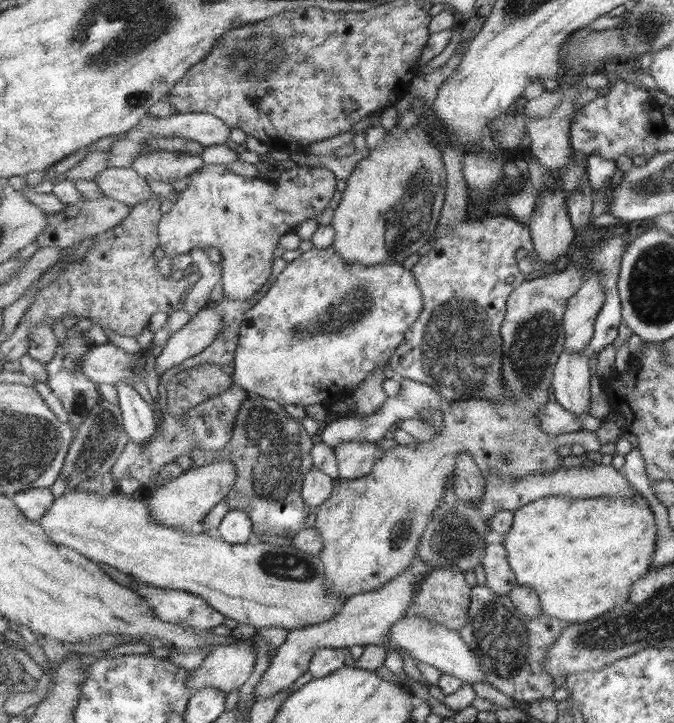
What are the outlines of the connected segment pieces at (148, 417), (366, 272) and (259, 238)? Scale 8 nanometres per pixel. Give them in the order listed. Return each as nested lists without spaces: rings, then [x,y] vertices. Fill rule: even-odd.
[[[128,381],[118,384],[116,388],[130,438],[138,443],[146,443],[156,437],[159,424],[156,420],[157,406],[146,402],[146,398]]]
[[[314,246],[311,251],[302,253],[300,258],[290,263],[286,271],[278,277],[274,287],[266,293],[266,296],[261,295],[259,303],[247,313],[247,318],[241,329],[241,345],[237,350],[236,372],[232,376],[233,385],[246,387],[246,390],[250,391],[253,396],[274,399],[283,405],[300,404],[308,407],[314,403],[323,403],[330,407],[339,400],[351,398],[358,391],[360,385],[366,379],[372,377],[372,373],[376,369],[384,367],[388,378],[394,379],[397,377],[395,370],[390,367],[390,359],[404,344],[408,330],[411,330],[412,326],[418,321],[425,306],[426,302],[424,302],[422,290],[416,282],[416,276],[414,276],[412,270],[406,269],[404,265],[348,265],[338,255],[333,246],[328,249],[320,249]]]
[[[208,164],[199,171],[193,172],[187,190],[178,193],[176,205],[171,212],[165,214],[161,221],[161,247],[168,259],[186,254],[192,250],[202,248],[207,250],[215,246],[223,257],[224,278],[222,280],[225,297],[230,299],[248,300],[256,294],[262,294],[262,288],[270,281],[276,262],[274,250],[280,247],[281,239],[308,219],[315,219],[330,207],[330,202],[338,191],[338,178],[332,170],[318,166],[305,166],[303,172],[287,175],[291,177],[288,184],[272,184],[262,178],[252,178],[234,174],[226,164]]]

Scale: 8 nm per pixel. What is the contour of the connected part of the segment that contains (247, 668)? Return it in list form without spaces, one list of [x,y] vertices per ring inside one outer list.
[[[252,639],[230,645],[214,645],[203,665],[189,672],[188,687],[194,694],[213,687],[224,695],[240,690],[254,672],[256,650]]]

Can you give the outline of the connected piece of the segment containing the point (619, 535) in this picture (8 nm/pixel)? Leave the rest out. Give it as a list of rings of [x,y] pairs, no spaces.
[[[640,492],[632,498],[544,496],[520,506],[513,514],[513,528],[506,533],[503,545],[517,584],[536,590],[543,612],[569,624],[588,623],[614,607],[622,606],[630,592],[630,584],[650,568],[658,526]]]

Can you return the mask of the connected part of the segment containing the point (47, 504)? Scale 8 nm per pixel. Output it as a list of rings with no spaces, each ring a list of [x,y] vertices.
[[[34,487],[15,494],[14,501],[28,518],[42,524],[42,519],[57,501],[52,488]]]

